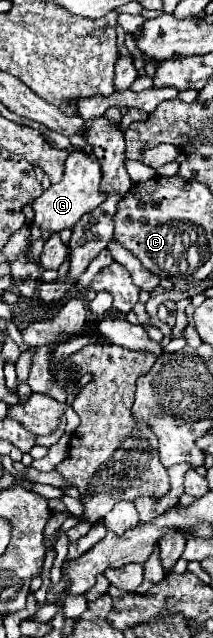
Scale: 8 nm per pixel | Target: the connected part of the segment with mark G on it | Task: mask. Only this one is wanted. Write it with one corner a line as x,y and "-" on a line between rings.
71,153
65,161
65,175
63,181
57,185
51,185
47,191
41,193
41,197
37,197
33,201
33,211
35,211
35,223
41,227
41,231
49,231
49,233
57,233
63,229
73,229
75,223
85,215
91,213
95,207
99,207
105,201
105,193
101,193
99,185
101,185
101,165
99,159
95,159
91,153

